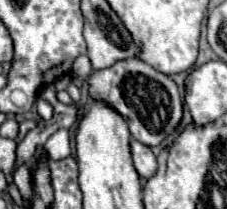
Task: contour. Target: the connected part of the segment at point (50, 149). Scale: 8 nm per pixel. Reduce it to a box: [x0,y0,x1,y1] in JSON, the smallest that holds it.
[45,129,71,161]

